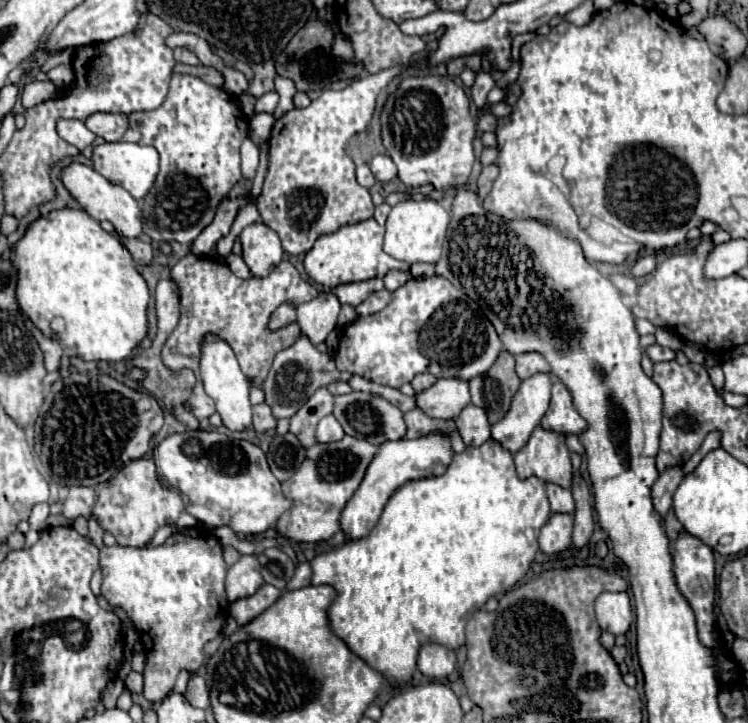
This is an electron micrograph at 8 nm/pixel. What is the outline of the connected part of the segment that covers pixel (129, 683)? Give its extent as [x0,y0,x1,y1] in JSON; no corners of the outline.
[125,672,143,692]

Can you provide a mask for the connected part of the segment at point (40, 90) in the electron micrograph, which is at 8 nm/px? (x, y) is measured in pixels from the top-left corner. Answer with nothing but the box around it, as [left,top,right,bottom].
[23,82,59,108]

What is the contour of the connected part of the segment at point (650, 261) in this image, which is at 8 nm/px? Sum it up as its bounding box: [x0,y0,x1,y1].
[631,254,657,278]

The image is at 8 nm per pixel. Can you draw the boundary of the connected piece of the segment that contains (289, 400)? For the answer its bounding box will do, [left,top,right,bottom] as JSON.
[263,336,347,418]

